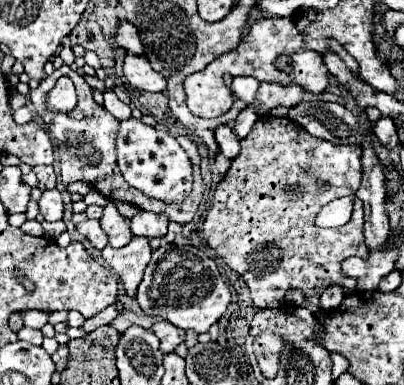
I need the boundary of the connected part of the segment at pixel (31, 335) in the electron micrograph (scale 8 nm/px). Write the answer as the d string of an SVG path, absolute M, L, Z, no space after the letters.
M21 327L21 329L17 331L17 337L23 339L23 341L29 341L29 343L35 343L35 345L41 345L41 341L43 341L41 331L31 329L31 327Z

